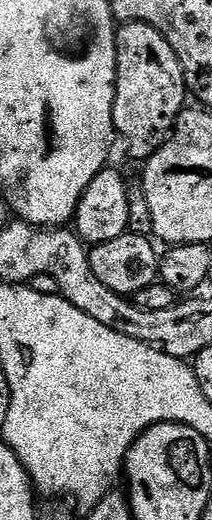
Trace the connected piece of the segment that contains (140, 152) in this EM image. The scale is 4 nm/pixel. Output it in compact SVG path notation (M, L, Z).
M139 21L125 22L117 30L116 40L116 83L114 84L114 132L126 144L126 153L134 161L145 163L153 153L165 143L171 129L178 122L184 106L188 101L188 90L184 71L180 67L180 59L176 51L164 39L164 35L156 27L145 25Z

